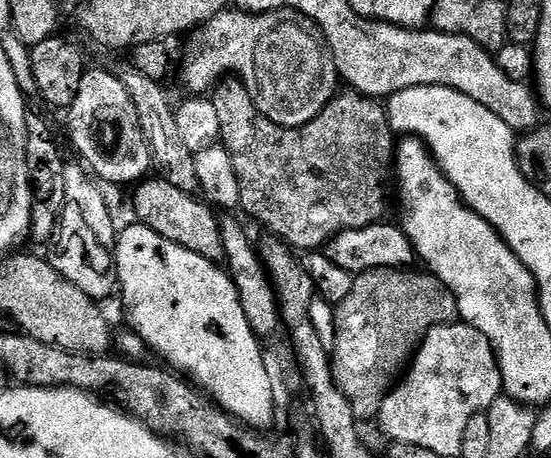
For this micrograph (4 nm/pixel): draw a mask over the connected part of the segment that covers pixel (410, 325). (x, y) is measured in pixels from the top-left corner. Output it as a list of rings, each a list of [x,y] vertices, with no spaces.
[[[385,267],[357,272],[348,297],[334,312],[334,380],[360,421],[377,420],[388,393],[409,368],[426,334],[459,318],[458,302],[448,285],[429,270],[414,270]]]

